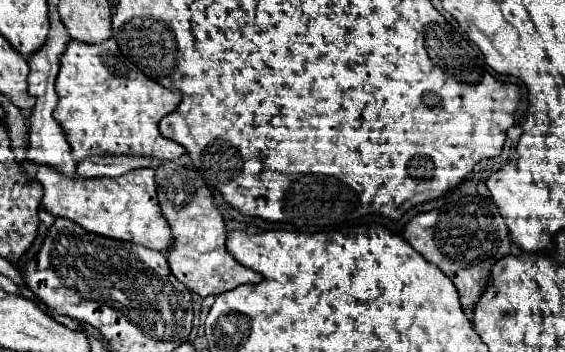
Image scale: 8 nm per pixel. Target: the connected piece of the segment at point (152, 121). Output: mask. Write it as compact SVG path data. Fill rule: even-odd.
M113 38L101 44L71 40L61 54L55 82L59 102L53 118L65 132L73 158L83 160L95 154L141 154L173 160L185 148L163 138L157 124L181 102L179 90L169 90L139 72L121 52Z

